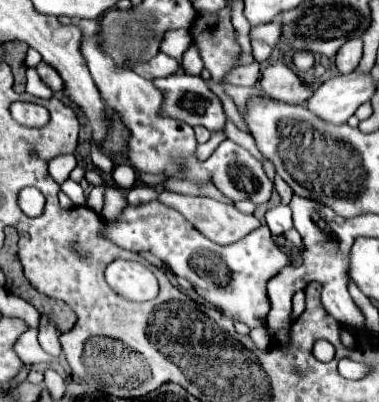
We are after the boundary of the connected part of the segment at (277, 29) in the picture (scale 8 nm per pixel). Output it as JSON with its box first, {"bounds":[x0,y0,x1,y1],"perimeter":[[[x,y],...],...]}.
{"bounds":[250,19,282,45],"perimeter":[[[280,19],[264,23],[264,25],[258,25],[258,27],[252,27],[252,31],[250,31],[252,39],[260,39],[260,41],[264,41],[268,45],[278,43],[280,35],[282,35],[282,23],[280,23]]]}

